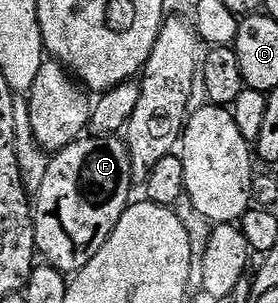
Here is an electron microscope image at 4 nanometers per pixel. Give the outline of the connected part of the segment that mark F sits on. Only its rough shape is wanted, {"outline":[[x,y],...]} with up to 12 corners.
{"outline":[[139,82],[92,105],[33,202],[36,251],[68,276],[132,197],[120,137]]}

